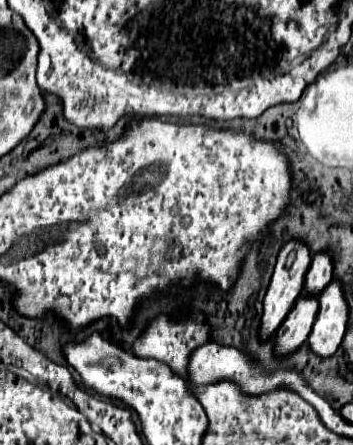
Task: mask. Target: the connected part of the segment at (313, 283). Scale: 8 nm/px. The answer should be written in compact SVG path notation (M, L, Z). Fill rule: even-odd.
M319 251L313 255L313 263L309 265L309 271L305 275L305 291L311 295L317 295L327 287L327 283L333 279L333 259L329 251Z

